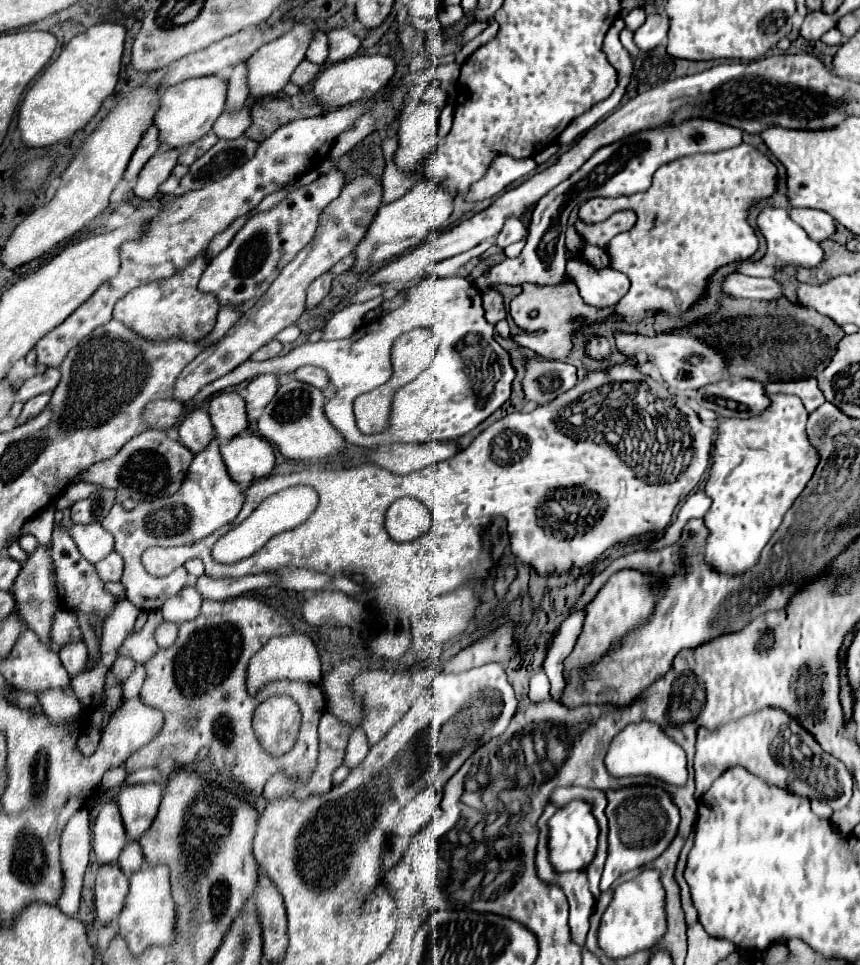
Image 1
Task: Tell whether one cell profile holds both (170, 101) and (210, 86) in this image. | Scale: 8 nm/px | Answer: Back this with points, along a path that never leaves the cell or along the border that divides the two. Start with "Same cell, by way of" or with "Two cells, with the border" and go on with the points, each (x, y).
Same cell, by way of (187, 102)

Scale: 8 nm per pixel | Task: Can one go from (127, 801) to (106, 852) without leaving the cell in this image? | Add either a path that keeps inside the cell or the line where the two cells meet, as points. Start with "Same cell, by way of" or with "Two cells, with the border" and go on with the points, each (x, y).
Two cells, with the border (115, 799), (118, 804), (122, 816), (122, 821), (126, 830), (127, 842)

